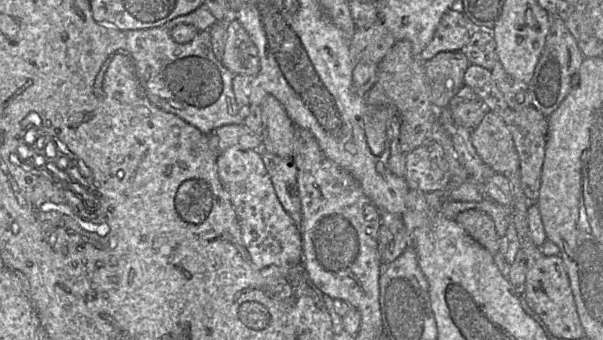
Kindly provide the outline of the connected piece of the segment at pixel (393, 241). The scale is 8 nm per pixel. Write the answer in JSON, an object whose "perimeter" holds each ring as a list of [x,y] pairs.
{"perimeter":[[[384,214],[378,233],[378,252],[382,265],[397,259],[411,246],[411,235],[398,215]]]}

